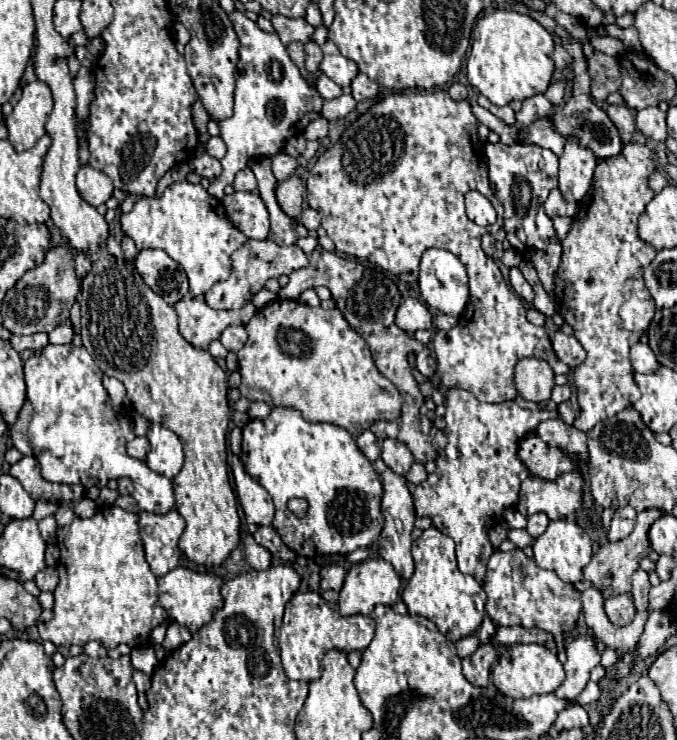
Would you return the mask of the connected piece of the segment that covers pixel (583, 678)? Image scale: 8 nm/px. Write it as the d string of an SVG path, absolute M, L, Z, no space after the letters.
M580 635L572 643L568 643L566 647L568 659L564 663L566 679L554 693L562 699L570 699L570 701L576 699L590 681L590 671L596 665L600 665L600 655L602 653L598 651L594 635Z

